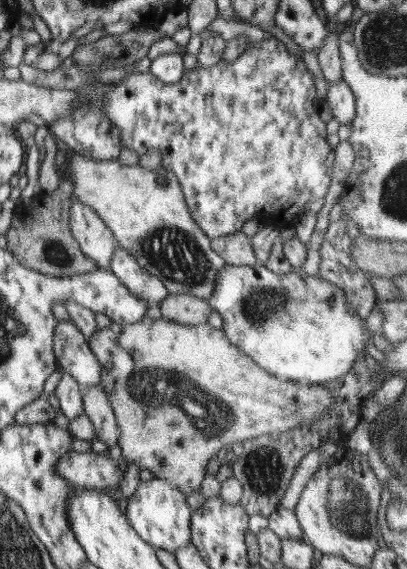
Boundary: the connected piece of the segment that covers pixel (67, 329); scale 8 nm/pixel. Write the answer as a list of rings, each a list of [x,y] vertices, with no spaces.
[[[72,321],[57,323],[53,353],[57,357],[58,367],[69,373],[82,389],[101,385],[99,362],[91,353],[85,336],[75,328]]]

